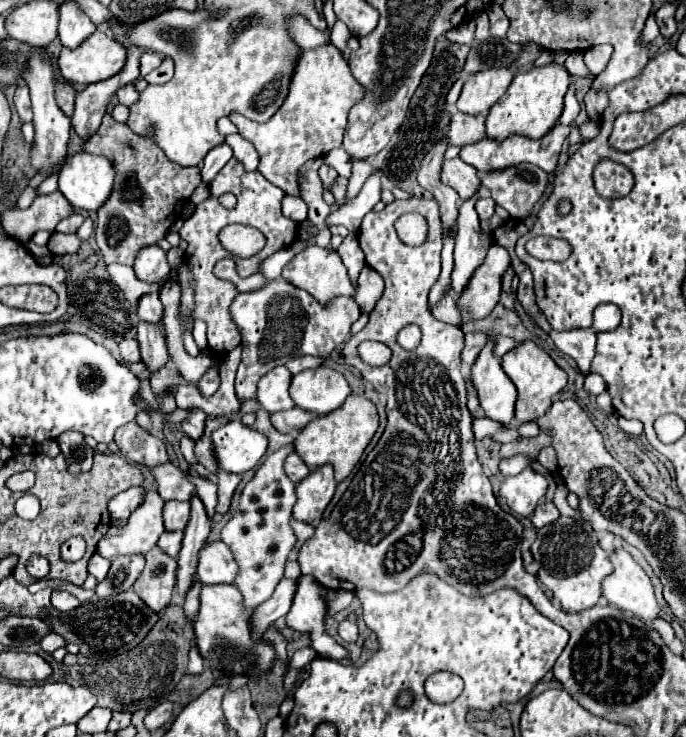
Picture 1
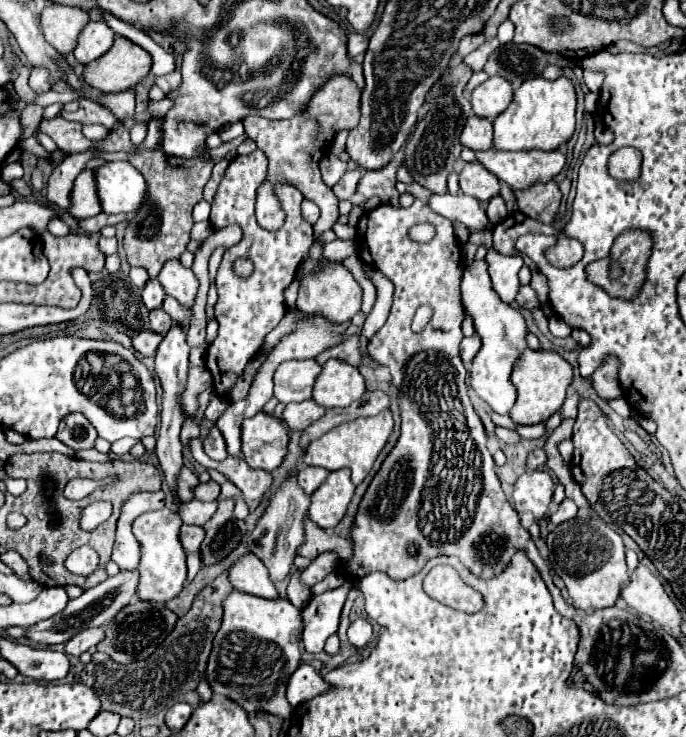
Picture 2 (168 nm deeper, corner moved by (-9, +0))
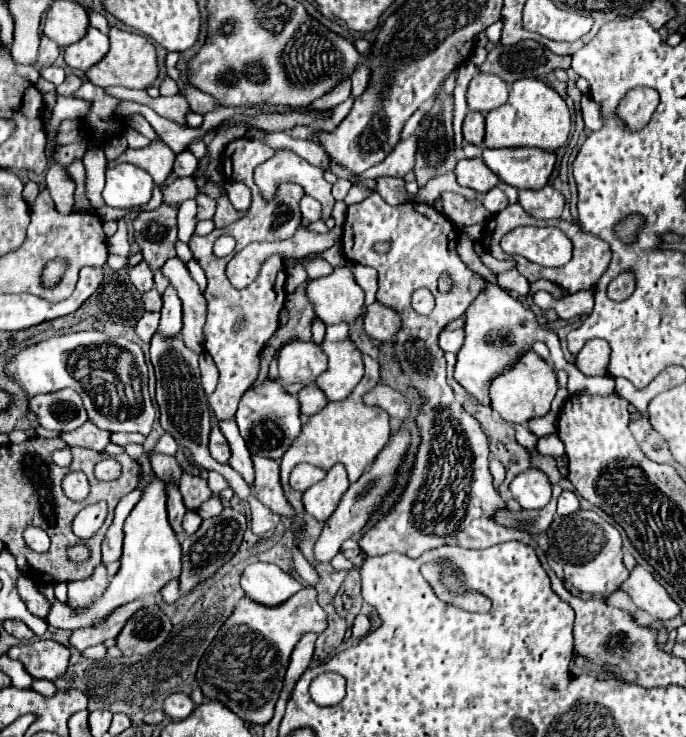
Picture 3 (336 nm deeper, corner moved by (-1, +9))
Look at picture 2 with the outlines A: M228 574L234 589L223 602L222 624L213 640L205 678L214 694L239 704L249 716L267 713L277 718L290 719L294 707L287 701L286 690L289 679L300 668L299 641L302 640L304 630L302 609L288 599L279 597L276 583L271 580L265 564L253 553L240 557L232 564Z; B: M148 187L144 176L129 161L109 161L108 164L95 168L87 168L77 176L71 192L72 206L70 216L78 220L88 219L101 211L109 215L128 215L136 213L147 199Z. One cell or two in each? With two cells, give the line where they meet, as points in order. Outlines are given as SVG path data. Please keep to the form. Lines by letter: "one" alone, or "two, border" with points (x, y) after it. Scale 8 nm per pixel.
A: two, border (233, 589), (251, 593), (260, 598), (272, 599), (279, 597)
B: two, border (96, 169), (94, 176), (95, 192), (102, 210)

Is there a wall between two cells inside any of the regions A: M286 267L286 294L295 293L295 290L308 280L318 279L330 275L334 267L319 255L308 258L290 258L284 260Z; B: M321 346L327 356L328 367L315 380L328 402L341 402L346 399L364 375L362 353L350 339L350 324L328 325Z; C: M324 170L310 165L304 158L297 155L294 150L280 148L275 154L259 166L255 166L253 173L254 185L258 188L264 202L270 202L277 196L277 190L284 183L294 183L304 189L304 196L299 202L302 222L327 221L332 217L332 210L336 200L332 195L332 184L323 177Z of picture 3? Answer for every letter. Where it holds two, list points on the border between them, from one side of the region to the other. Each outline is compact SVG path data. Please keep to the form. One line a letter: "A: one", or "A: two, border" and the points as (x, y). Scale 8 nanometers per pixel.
A: two, border (286, 270), (300, 264), (308, 279)
B: one
C: two, border (304, 195), (312, 196), (320, 204), (320, 219)

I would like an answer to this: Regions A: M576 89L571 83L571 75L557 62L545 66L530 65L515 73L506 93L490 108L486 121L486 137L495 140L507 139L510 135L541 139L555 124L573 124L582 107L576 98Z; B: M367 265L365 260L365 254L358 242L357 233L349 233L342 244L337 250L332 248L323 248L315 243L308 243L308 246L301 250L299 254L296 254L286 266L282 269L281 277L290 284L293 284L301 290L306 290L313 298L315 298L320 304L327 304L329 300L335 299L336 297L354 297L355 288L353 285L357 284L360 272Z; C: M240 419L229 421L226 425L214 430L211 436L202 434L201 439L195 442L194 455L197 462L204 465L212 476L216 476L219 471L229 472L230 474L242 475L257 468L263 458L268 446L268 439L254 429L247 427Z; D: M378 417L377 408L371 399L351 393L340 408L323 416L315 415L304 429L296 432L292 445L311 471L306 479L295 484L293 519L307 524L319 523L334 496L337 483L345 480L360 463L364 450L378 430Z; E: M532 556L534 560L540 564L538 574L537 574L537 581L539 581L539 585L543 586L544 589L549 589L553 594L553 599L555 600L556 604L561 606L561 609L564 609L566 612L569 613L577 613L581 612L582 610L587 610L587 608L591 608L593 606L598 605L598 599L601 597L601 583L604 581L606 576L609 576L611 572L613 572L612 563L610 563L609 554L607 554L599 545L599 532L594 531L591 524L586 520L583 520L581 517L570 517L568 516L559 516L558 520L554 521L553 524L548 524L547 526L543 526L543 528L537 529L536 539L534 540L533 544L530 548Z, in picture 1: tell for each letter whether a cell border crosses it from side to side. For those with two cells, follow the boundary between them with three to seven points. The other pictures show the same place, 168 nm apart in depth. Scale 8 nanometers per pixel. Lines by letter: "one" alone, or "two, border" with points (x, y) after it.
A: two, border (571, 83), (562, 98), (563, 105), (557, 120), (558, 122)
B: two, border (337, 250), (346, 269), (348, 279), (353, 284)
C: two, border (211, 436), (212, 456), (219, 470)
D: two, border (311, 471), (315, 467), (327, 463), (334, 472), (333, 475), (336, 483)
E: one

